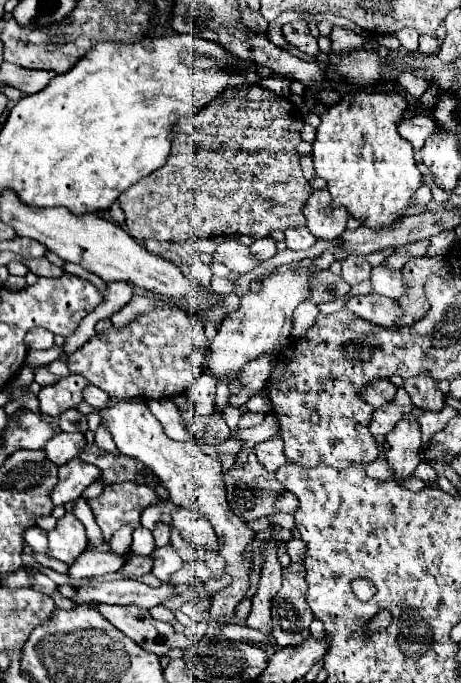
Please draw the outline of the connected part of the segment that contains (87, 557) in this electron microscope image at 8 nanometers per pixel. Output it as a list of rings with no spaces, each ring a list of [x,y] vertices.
[[[86,549],[68,570],[71,579],[94,577],[118,571],[124,559],[117,554],[108,554]]]

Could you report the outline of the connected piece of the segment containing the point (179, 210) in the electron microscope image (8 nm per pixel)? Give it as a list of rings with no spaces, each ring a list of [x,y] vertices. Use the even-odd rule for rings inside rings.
[[[258,84],[226,88],[218,98],[206,104],[206,110],[182,116],[172,128],[172,152],[166,164],[120,194],[118,202],[126,214],[128,234],[136,240],[154,238],[158,242],[182,244],[190,238],[236,234],[258,240],[270,236],[272,230],[306,226],[302,208],[306,206],[312,188],[302,176],[300,156],[296,152],[296,146],[302,142],[302,126],[302,112],[288,98],[276,96]]]

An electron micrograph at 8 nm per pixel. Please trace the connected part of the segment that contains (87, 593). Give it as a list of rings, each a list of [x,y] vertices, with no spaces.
[[[114,580],[114,582],[94,582],[90,586],[80,586],[74,602],[102,602],[102,604],[120,604],[120,606],[140,606],[150,608],[158,606],[164,600],[174,596],[174,584],[162,582],[158,588],[152,588],[138,580]]]

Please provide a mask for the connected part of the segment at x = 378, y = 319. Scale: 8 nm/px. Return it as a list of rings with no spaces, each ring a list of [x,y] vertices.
[[[376,292],[366,296],[354,296],[346,308],[354,312],[356,316],[378,324],[382,328],[398,328],[398,316],[402,316],[402,308],[396,300],[390,300],[386,296],[378,296]]]

